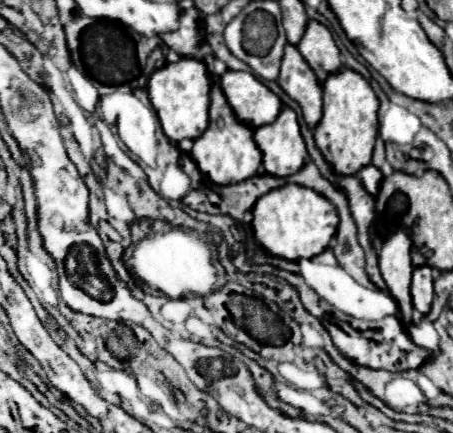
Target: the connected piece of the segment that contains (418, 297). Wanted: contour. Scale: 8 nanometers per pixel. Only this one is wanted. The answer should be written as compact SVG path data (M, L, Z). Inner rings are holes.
M415 267L413 271L413 283L411 283L411 297L413 297L413 307L419 313L429 313L431 301L433 301L433 275L431 267Z

